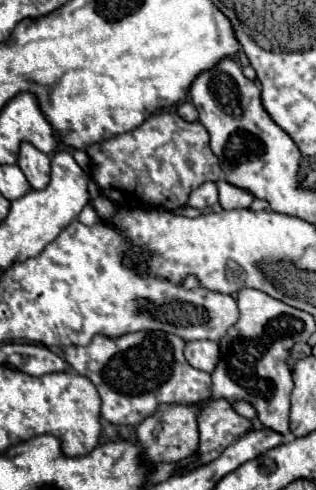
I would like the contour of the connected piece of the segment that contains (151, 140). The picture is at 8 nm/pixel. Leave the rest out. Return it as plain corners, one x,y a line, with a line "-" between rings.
177,112
153,114
131,132
91,144
87,154
91,162
95,156
91,178
101,196
109,198
119,208
175,210
187,204
189,194
197,186
221,178
219,160
211,152
205,126
201,122
187,122

